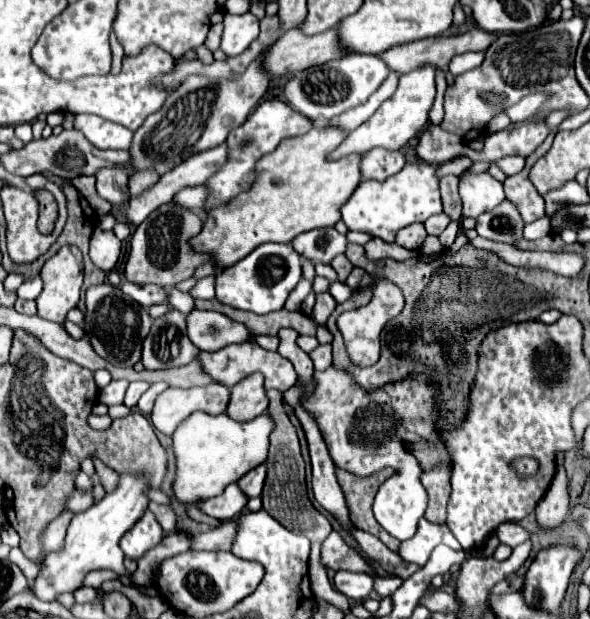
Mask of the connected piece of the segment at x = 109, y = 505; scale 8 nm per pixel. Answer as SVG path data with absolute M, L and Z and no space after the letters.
M121 474L117 488L109 494L105 494L97 504L87 508L85 512L71 518L67 528L65 546L57 554L45 556L45 570L39 572L33 584L33 592L41 600L55 600L61 592L73 592L79 586L83 586L83 576L91 570L109 568L120 575L131 577L131 574L123 570L123 552L119 548L121 536L135 526L135 522L145 514L149 506L147 492L151 490L151 482L143 474Z

